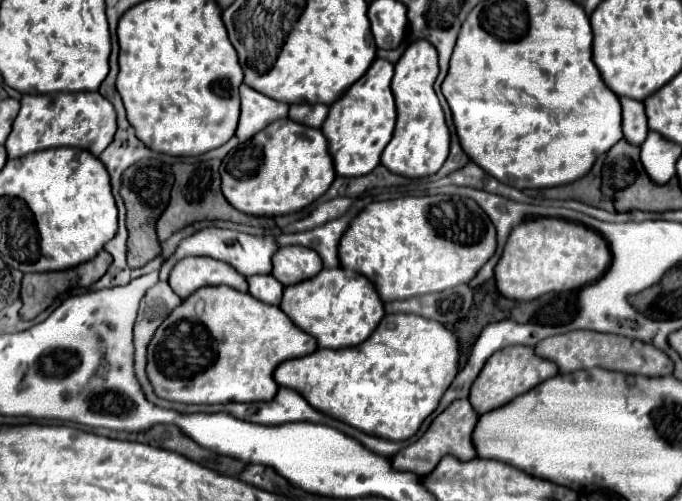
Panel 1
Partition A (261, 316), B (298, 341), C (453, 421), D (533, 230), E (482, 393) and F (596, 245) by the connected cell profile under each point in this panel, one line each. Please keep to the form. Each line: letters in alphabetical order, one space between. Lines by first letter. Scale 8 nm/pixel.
A B
C
D F
E

